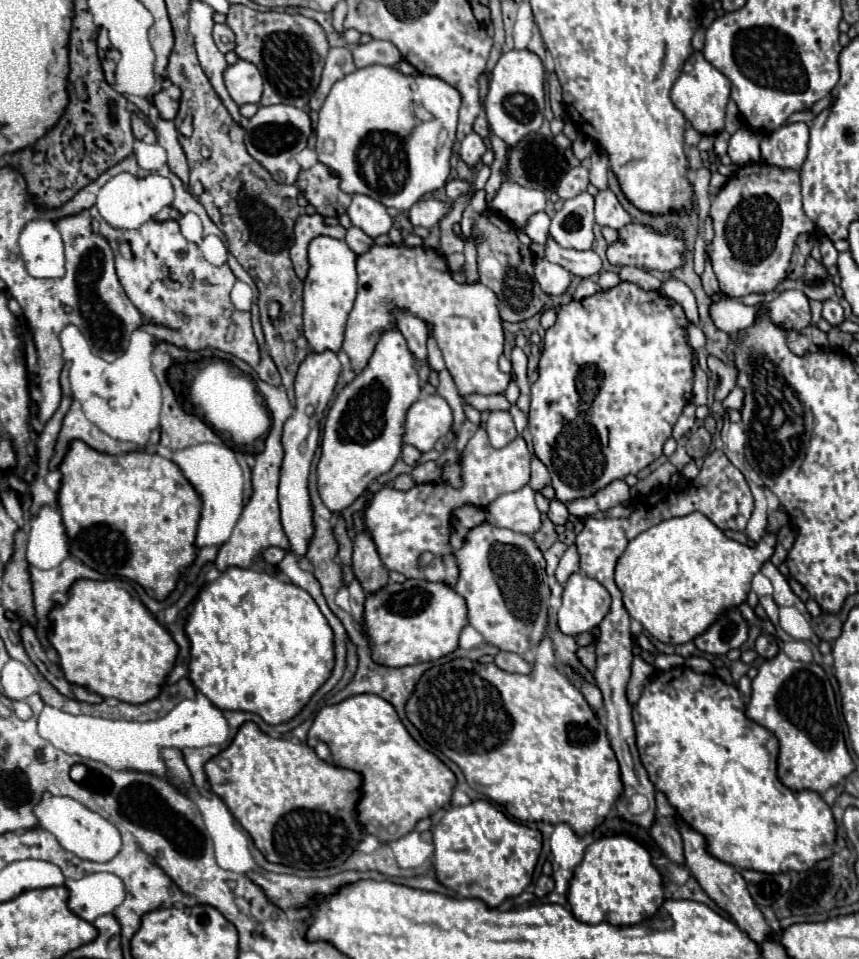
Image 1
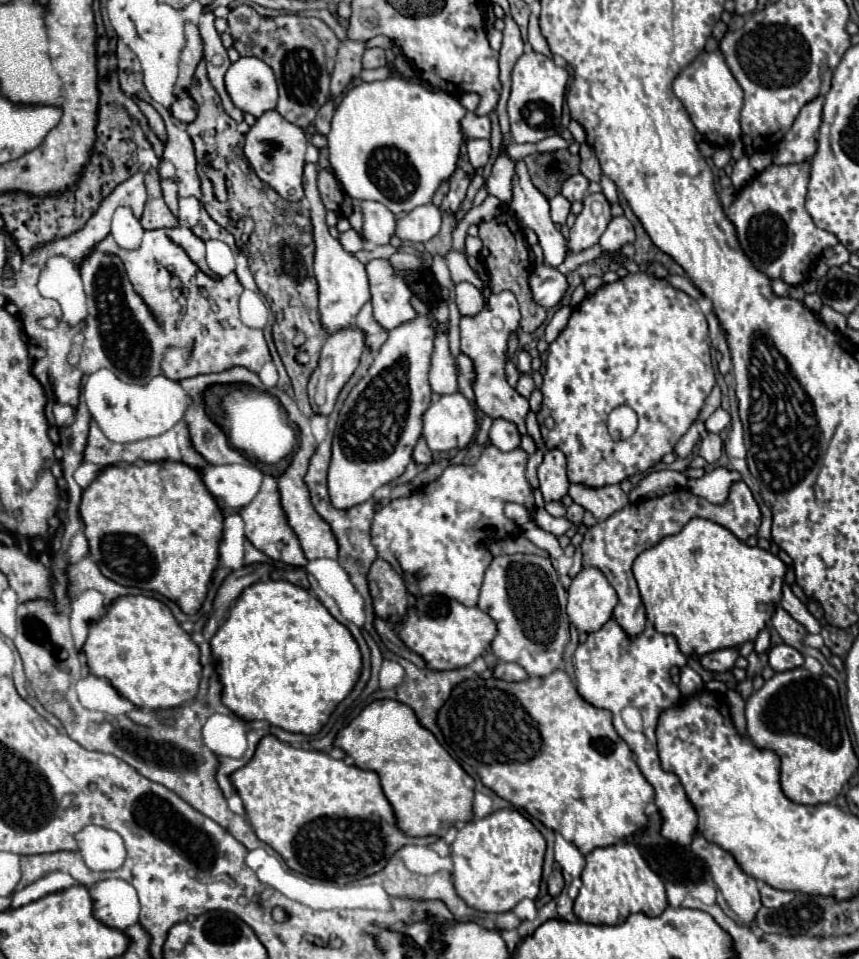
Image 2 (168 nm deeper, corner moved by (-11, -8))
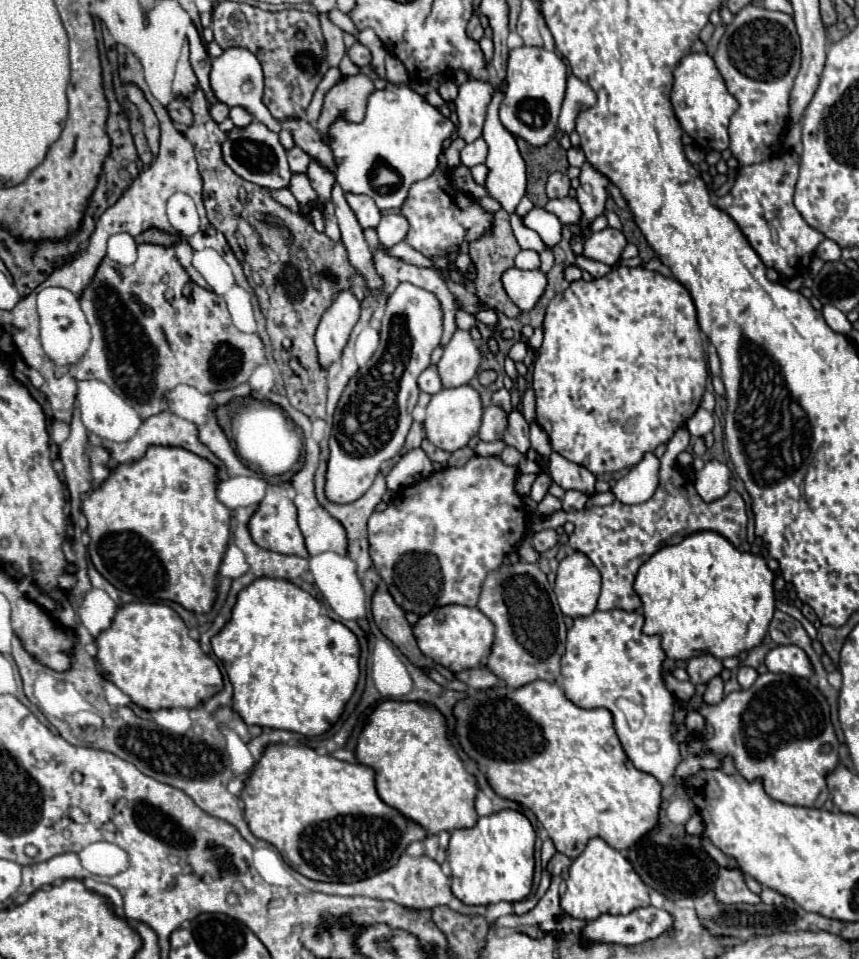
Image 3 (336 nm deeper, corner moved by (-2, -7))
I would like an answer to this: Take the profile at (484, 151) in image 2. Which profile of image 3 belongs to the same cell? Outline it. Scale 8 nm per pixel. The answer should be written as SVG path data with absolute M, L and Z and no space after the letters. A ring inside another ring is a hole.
M476 139L474 143L464 145L464 149L462 149L462 163L466 167L474 167L478 163L484 163L486 161L486 155L488 155L486 141L484 139Z

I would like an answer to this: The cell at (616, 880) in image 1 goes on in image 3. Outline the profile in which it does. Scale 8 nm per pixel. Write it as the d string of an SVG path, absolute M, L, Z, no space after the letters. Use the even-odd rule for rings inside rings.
M594 837L588 841L582 855L572 861L568 889L560 899L560 905L574 919L592 921L602 914L626 915L638 907L648 907L650 891L620 851L610 847L606 841Z

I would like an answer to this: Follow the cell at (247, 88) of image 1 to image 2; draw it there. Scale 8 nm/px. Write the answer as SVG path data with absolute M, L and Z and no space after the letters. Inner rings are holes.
M245 56L233 62L225 74L225 88L233 104L259 118L277 104L277 82L271 68L255 58Z

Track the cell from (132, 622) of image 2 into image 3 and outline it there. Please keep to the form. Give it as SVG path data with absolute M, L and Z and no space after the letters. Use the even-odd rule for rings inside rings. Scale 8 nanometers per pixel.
M132 601L118 607L112 625L96 637L96 647L98 647L96 653L98 669L106 673L108 681L112 681L118 689L122 689L142 709L172 709L172 707L192 709L222 689L222 675L218 665L200 649L198 641L194 641L188 635L188 627L180 619L180 615L168 605Z

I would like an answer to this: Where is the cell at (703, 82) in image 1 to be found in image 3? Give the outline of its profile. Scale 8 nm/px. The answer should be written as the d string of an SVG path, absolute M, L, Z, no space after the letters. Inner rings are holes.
M704 53L686 55L674 69L672 105L682 129L696 139L696 143L708 151L728 149L728 121L738 109L738 101L726 89L726 83L714 63L714 59Z

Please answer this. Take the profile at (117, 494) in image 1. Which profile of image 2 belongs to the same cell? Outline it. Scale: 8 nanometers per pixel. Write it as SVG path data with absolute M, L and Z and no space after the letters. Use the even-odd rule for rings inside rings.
M163 460L127 468L107 466L83 492L81 516L89 540L91 558L103 566L101 572L121 586L159 592L177 602L185 614L195 614L205 602L211 574L219 564L219 542L223 538L223 512L207 486L201 472L185 462Z

